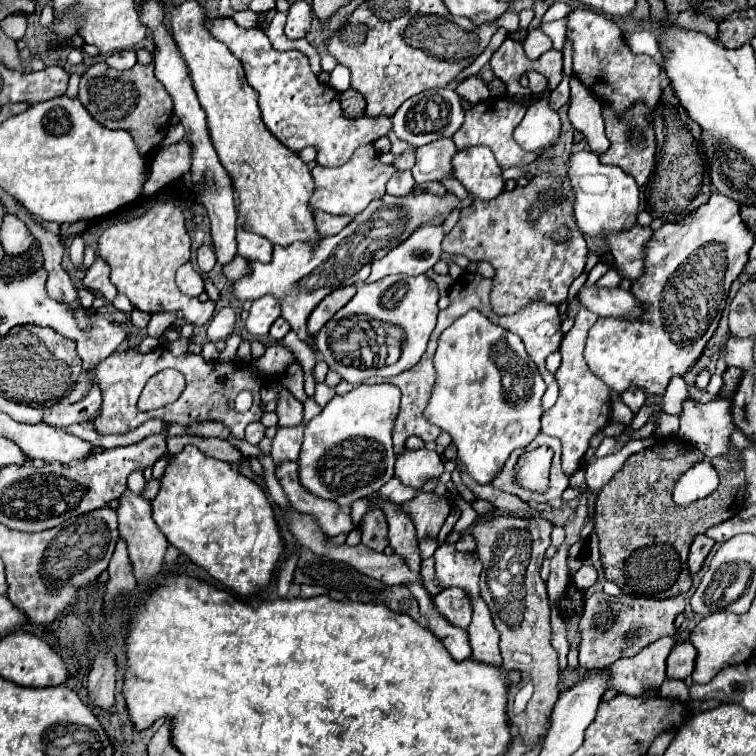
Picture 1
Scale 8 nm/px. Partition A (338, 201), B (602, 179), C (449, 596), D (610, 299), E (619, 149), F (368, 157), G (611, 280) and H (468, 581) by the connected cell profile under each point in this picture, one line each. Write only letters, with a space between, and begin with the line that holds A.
A F
B
C
D
E
G
H

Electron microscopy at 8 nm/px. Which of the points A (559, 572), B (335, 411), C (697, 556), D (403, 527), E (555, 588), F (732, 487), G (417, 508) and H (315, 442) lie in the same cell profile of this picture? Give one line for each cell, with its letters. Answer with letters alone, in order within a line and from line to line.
A E
B H
C
D
F
G

